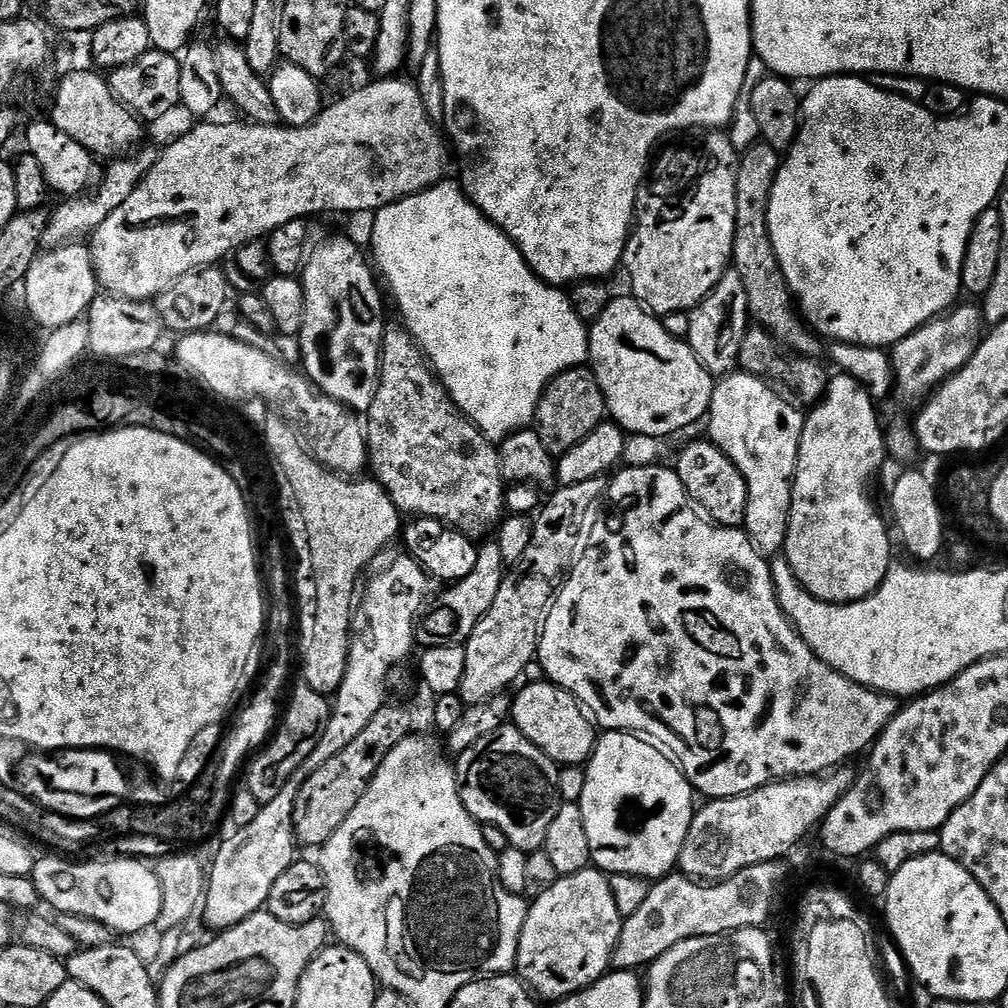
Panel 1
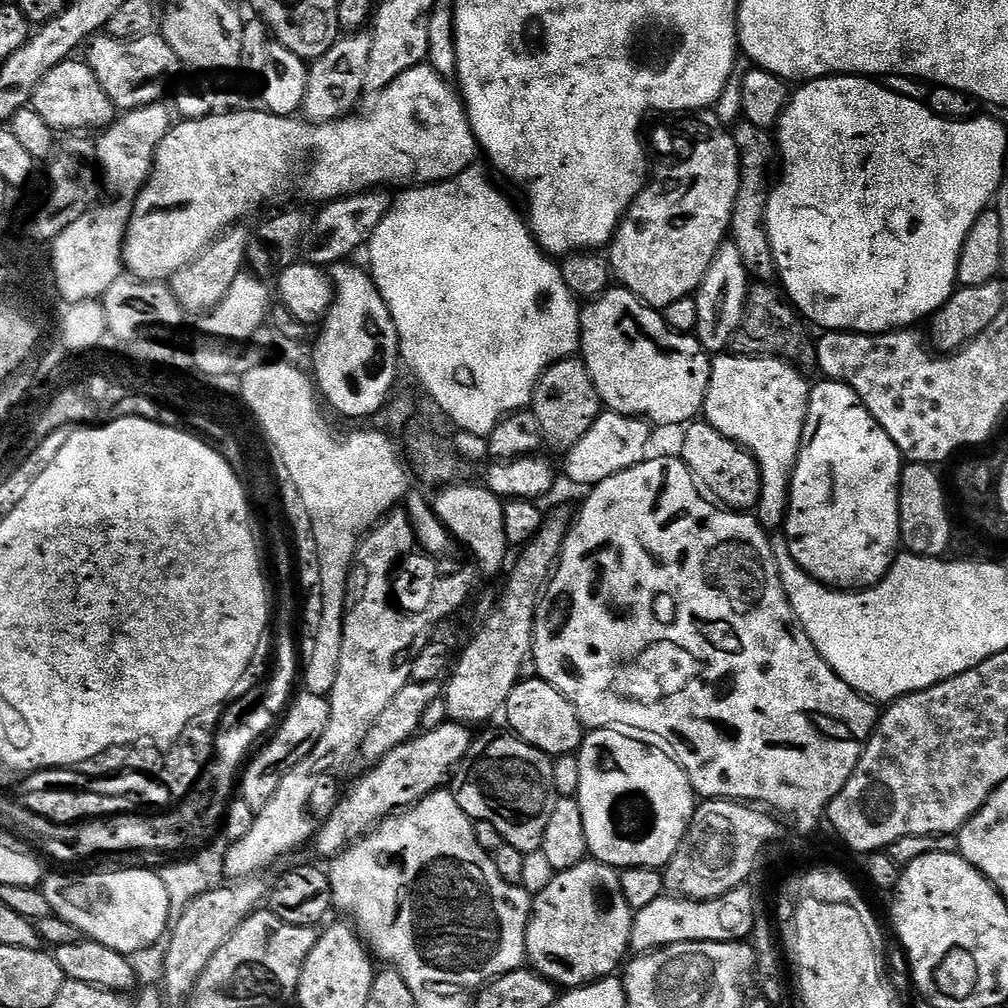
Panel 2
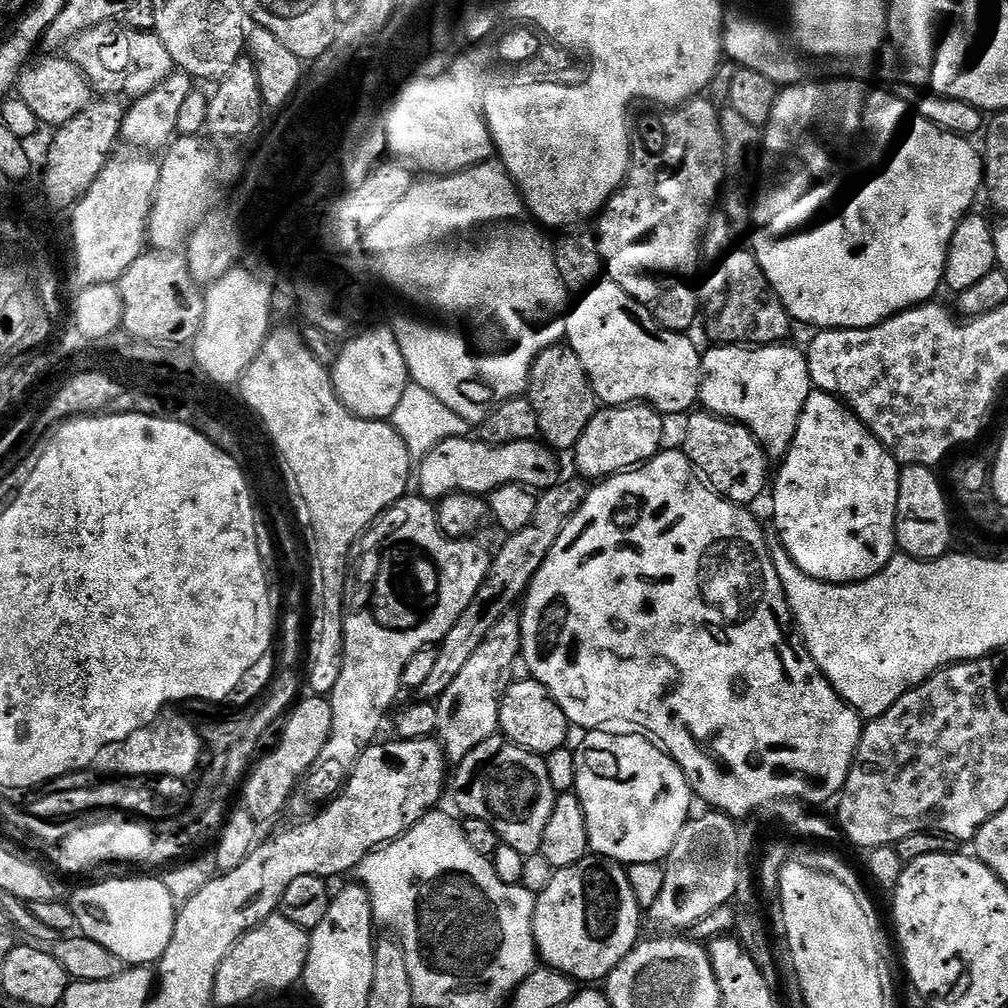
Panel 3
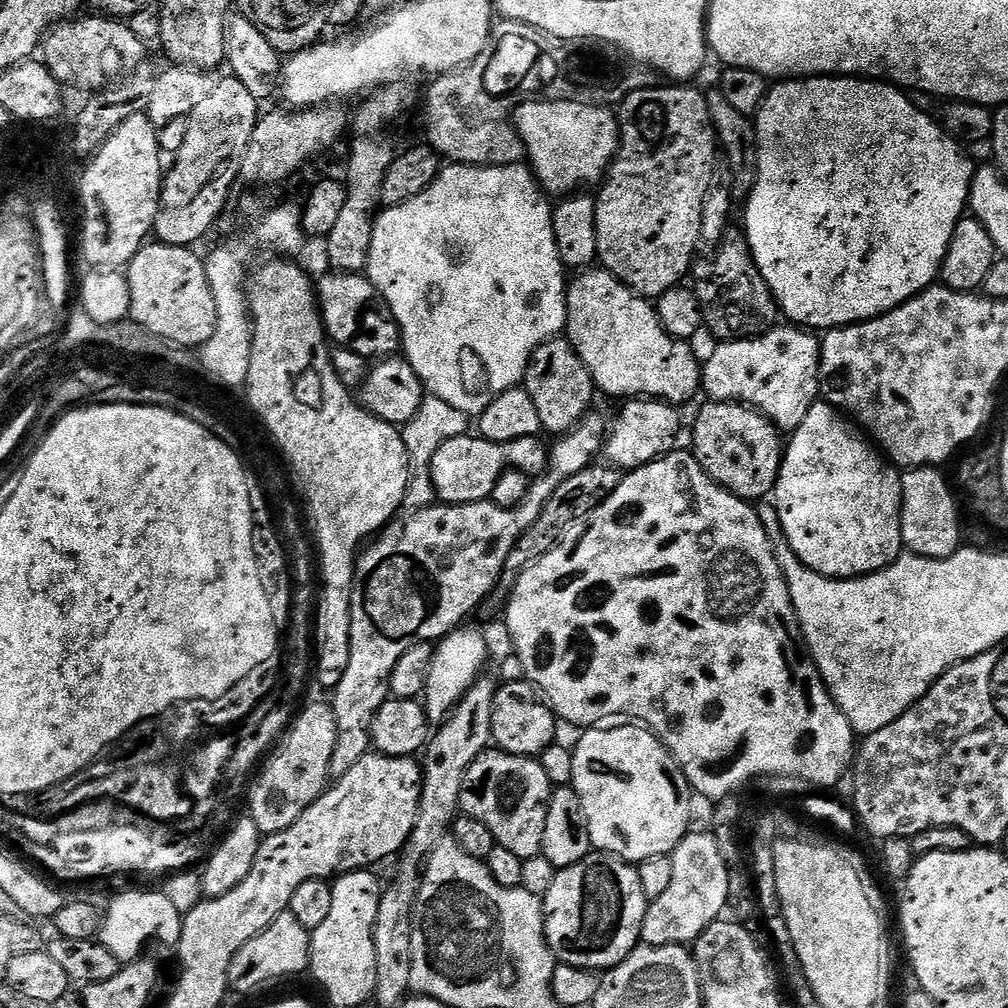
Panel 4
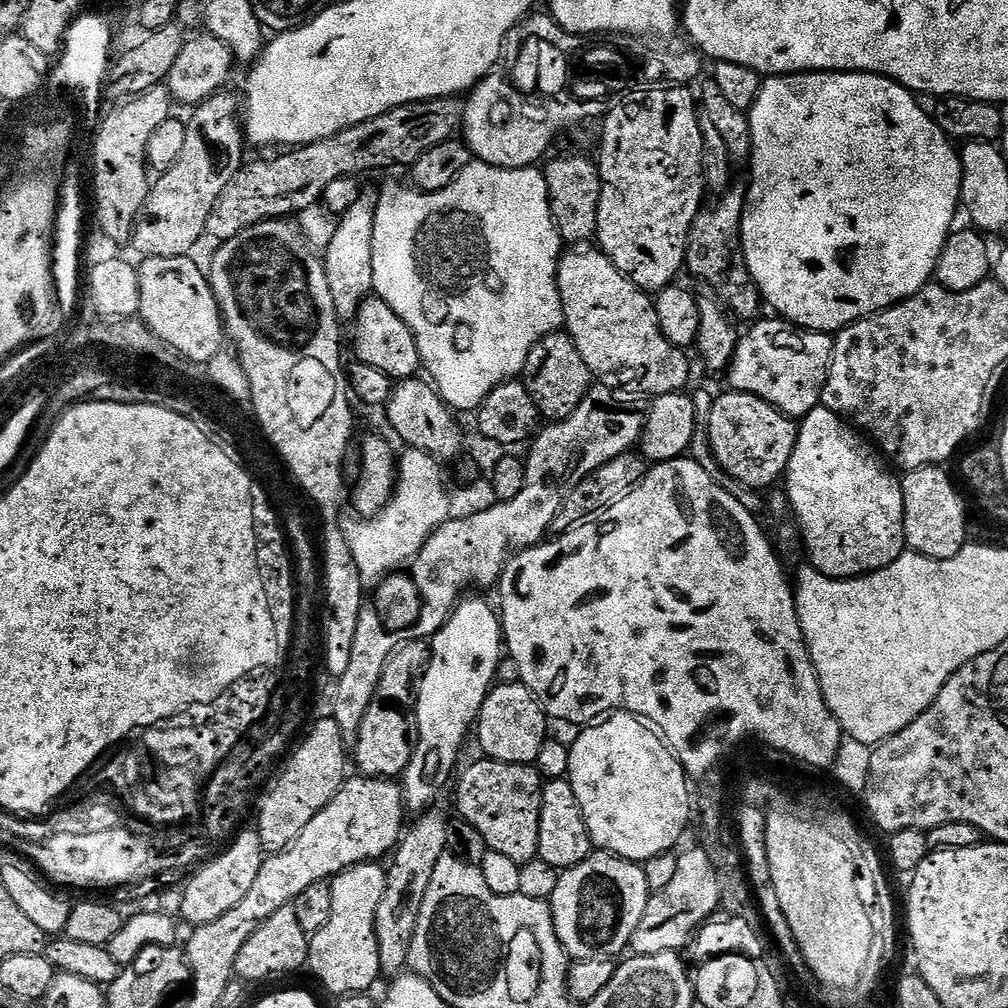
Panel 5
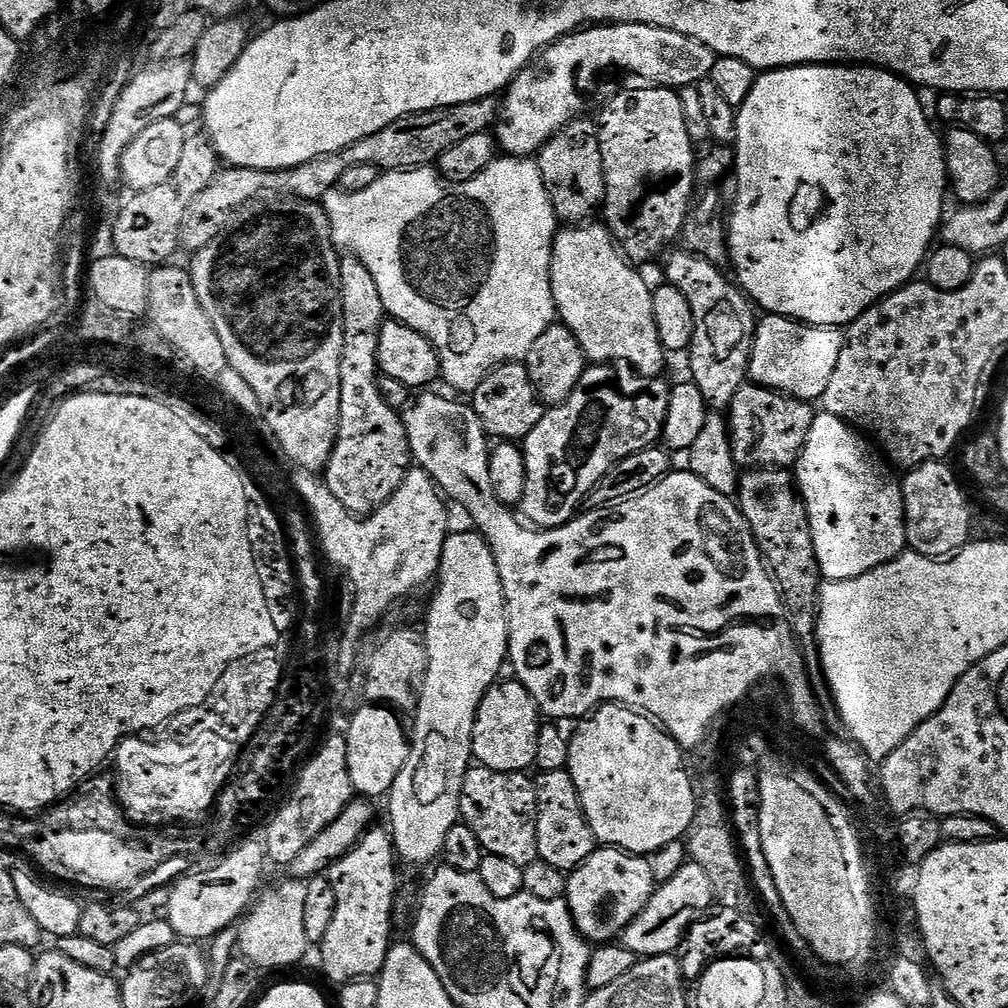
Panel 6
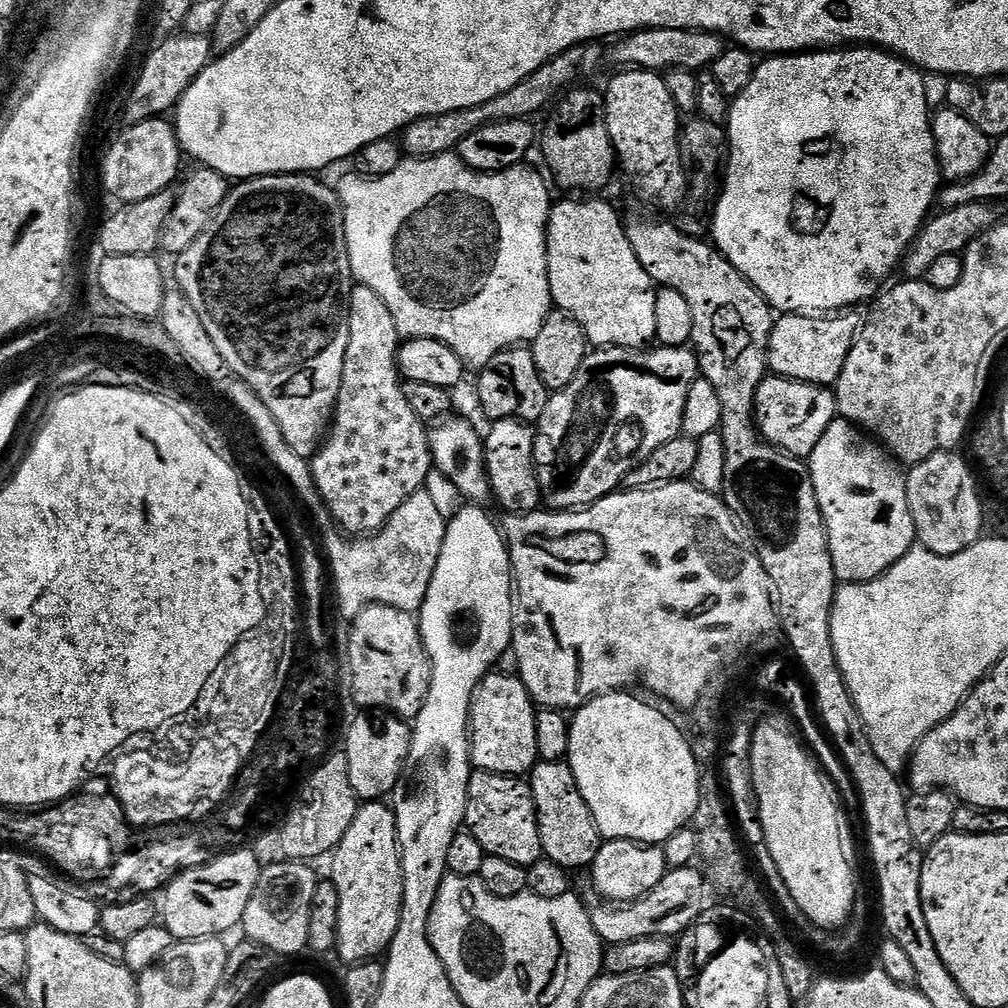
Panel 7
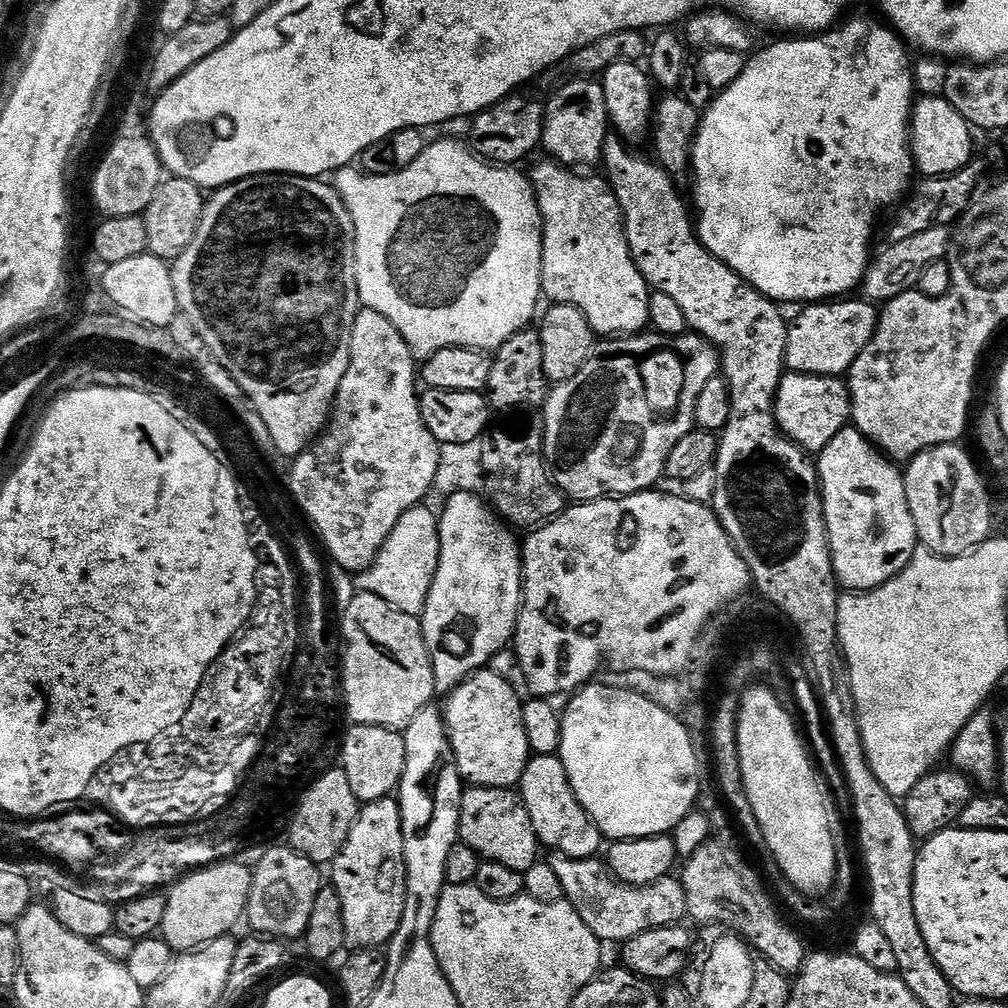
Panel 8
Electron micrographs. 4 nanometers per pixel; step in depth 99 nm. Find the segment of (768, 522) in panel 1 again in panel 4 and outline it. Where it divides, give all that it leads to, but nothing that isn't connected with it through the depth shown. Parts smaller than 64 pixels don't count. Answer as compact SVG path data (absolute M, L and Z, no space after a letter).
M777 326L772 329L771 332L766 332L758 336L751 338L737 338L735 340L726 340L717 343L716 349L708 356L708 361L705 359L702 364L702 388L706 393L709 392L709 397L712 400L731 400L737 404L746 404L749 408L754 408L756 411L761 412L766 419L771 420L781 433L791 434L796 431L798 426L802 426L802 418L806 418L806 414L810 414L812 407L818 403L818 397L820 396L820 340L817 339L811 331L801 330L796 326Z

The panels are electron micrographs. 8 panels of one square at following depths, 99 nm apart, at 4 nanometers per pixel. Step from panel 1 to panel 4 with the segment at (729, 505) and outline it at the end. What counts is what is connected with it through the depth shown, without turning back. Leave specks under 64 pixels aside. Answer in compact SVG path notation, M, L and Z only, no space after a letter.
M712 400L700 408L692 424L690 451L702 470L715 484L733 492L741 500L760 502L773 495L780 464L784 460L785 441L771 420L746 404L731 400Z

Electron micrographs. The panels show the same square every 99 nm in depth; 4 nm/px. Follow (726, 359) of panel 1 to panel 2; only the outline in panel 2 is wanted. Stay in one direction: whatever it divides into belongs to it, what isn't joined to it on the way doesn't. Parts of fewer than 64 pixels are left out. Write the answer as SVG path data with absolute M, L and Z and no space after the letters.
M731 242L721 244L718 254L714 254L714 262L710 262L710 270L706 270L694 293L698 306L698 322L694 335L705 352L724 354L731 349L734 334L742 322L749 283L750 273L742 262L742 253L738 251L738 246Z

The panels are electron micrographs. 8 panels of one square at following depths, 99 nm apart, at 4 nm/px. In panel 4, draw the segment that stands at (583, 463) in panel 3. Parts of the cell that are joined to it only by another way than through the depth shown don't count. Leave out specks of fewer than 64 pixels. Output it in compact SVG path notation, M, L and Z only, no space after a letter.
M632 398L620 412L616 424L611 425L604 441L603 455L613 468L635 470L668 455L677 447L676 439L680 436L680 416L673 405L655 398Z

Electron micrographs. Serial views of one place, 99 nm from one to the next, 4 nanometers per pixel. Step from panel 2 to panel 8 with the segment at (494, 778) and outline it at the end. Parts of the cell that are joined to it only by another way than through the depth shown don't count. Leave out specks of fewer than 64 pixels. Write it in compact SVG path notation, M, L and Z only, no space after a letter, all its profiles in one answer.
M465 787L464 796L460 799L459 839L484 860L510 866L515 872L526 871L538 860L538 841L530 814L520 801L519 791L511 788Z

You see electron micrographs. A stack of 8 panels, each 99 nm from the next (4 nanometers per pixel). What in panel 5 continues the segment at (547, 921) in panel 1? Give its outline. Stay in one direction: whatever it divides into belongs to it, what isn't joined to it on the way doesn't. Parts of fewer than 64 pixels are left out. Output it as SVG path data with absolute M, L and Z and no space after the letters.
M603 850L593 851L578 866L565 868L560 873L550 901L554 930L573 961L589 960L595 956L619 957L619 952L632 943L634 930L638 930L638 922L642 922L642 914L646 914L649 895L646 874L637 861L623 860L621 856Z

